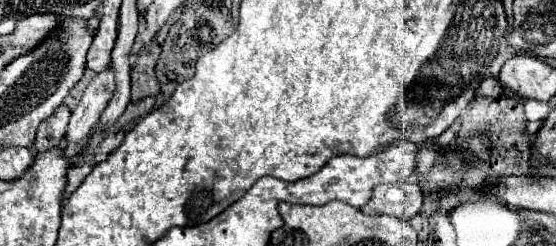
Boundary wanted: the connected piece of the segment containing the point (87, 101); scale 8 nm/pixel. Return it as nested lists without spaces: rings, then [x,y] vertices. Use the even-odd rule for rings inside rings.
[[[112,66],[96,74],[96,78],[90,82],[90,86],[84,90],[84,96],[76,110],[72,112],[70,124],[66,128],[66,142],[80,142],[84,140],[90,130],[96,126],[100,114],[108,106],[116,92],[116,72]]]

